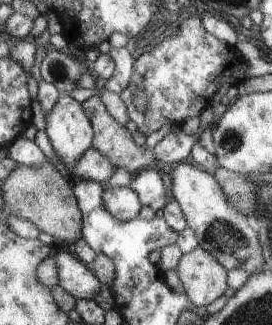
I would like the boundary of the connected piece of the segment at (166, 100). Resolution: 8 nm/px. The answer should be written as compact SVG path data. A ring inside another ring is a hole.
M191 17L183 20L180 22L179 28L177 37L173 37L173 35L167 37L152 51L146 52L135 59L129 84L120 93L121 99L127 107L129 119L137 125L138 131L144 136L157 131L166 123L181 126L185 119L199 117L200 115L197 115L197 113L207 109L207 105L213 99L215 91L227 81L235 82L243 79L243 75L251 65L251 60L243 57L238 49L224 45L217 37L209 35L205 31L200 17ZM137 88L141 88L148 99L147 107L142 112L137 111L137 108L133 105L132 95Z

